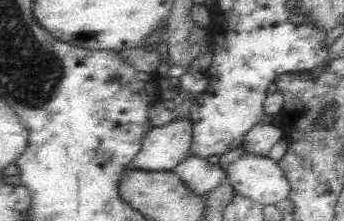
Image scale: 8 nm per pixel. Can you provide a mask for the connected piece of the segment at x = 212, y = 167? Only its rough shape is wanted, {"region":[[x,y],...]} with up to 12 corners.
{"region":[[186,155],[171,169],[194,197],[204,197],[225,171]]}

